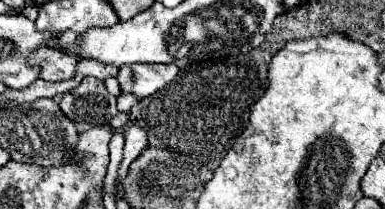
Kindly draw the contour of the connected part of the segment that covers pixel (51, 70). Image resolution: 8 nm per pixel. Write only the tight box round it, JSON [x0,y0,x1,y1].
[28,47,78,81]

